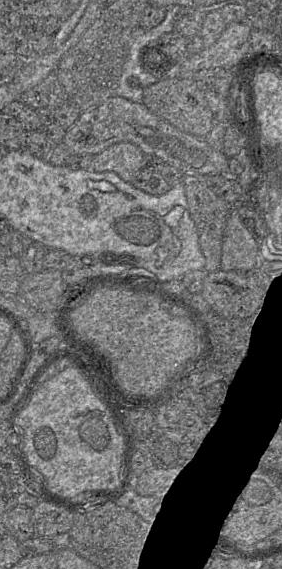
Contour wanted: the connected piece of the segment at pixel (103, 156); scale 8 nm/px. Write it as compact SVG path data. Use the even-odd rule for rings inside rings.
M128 142L116 143L93 156L92 170L115 172L123 180L132 183L143 169L143 157L144 153L138 146Z

